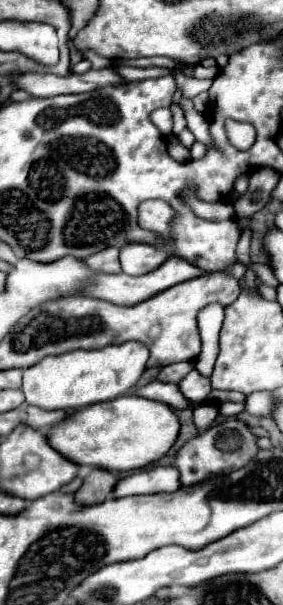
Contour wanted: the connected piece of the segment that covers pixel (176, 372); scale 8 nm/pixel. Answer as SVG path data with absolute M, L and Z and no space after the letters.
M177 362L177 364L169 364L169 366L161 368L161 372L159 372L157 380L179 384L179 378L181 378L183 374L189 374L189 370L193 370L193 364L191 364L191 362Z

